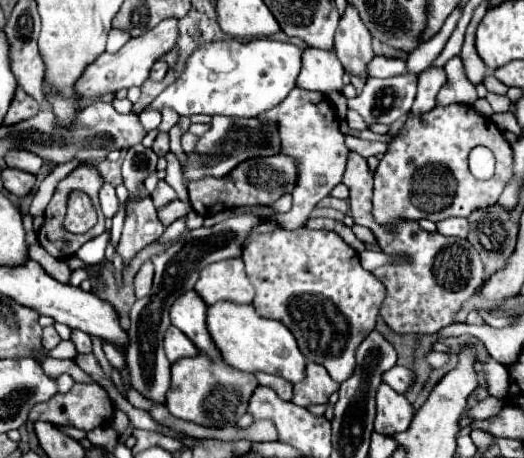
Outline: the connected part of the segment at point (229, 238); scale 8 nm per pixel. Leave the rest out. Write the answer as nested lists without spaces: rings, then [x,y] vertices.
[[[233,216],[211,228],[201,226],[197,230],[189,230],[181,240],[171,244],[165,252],[159,252],[151,258],[155,264],[153,288],[151,288],[151,294],[137,300],[129,312],[131,328],[129,328],[129,344],[125,350],[131,388],[135,388],[147,400],[151,400],[155,404],[165,404],[165,394],[169,390],[171,362],[167,360],[167,356],[163,352],[163,334],[171,324],[169,322],[171,304],[183,292],[187,292],[195,286],[195,280],[199,280],[201,268],[205,268],[211,262],[239,258],[243,254],[243,236],[247,236],[247,232],[251,232],[251,228],[255,228],[255,224],[259,224],[259,220],[269,220],[269,218],[265,218],[265,216]]]

